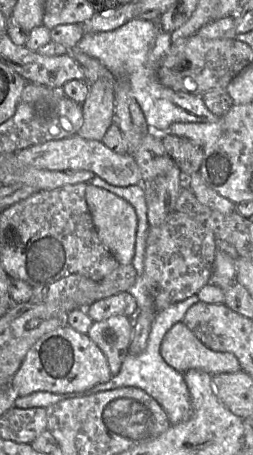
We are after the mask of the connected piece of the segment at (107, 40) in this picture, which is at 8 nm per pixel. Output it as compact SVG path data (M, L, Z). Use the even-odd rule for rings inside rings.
M134 18L113 31L85 32L76 49L98 59L116 80L124 79L128 82L151 131L165 134L176 122L217 122L221 117L206 107L201 95L175 91L159 82L157 68L171 45L171 33L163 31L155 22Z

